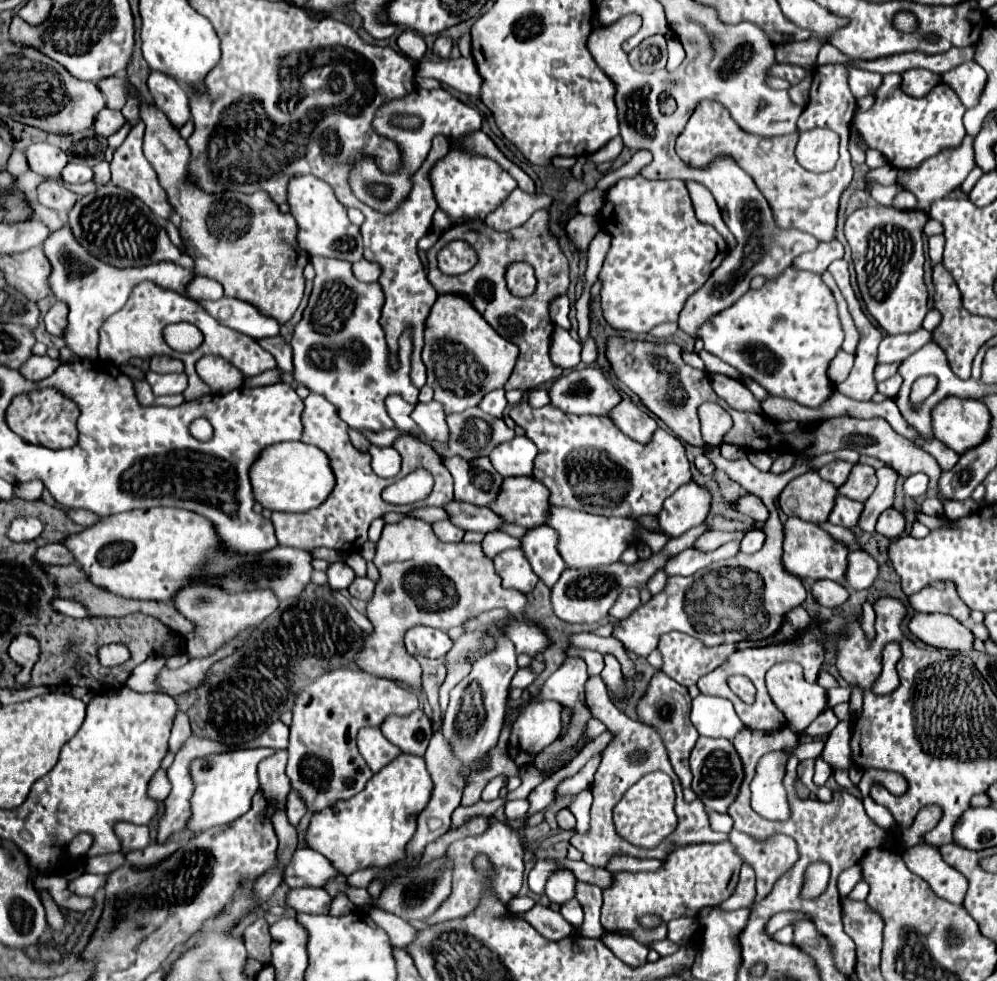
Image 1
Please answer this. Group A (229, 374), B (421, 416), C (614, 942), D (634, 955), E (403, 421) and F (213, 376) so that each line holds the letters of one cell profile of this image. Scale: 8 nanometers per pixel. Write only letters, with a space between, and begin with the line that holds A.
A F
B
C D
E

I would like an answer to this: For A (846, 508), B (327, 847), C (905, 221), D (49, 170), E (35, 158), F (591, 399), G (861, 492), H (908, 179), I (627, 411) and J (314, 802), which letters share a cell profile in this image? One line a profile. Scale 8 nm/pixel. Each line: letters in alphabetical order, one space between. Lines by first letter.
A
B
C
D E
F
G
H
I
J

